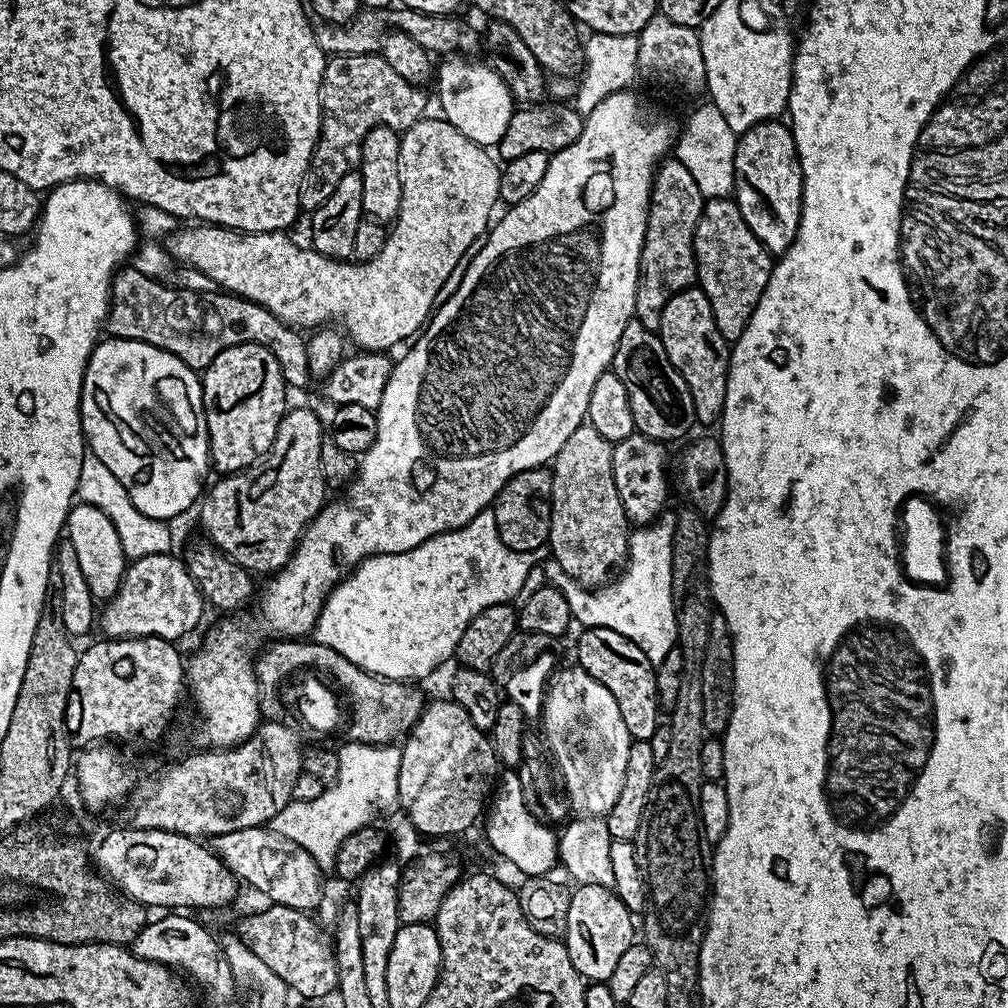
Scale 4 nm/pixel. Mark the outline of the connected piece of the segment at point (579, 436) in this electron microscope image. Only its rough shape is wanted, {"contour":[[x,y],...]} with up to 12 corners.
{"contour":[[580,424],[551,461],[547,551],[583,588],[628,563],[613,441]]}

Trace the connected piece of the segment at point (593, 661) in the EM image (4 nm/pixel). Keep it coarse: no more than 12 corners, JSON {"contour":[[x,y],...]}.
{"contour":[[584,628],[579,667],[618,702],[633,740],[662,720],[653,664],[614,630]]}

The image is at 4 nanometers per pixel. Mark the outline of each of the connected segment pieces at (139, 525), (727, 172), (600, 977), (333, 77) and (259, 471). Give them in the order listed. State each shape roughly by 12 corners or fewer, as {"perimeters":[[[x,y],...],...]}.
{"perimeters":[[[90,450],[76,496],[102,509],[129,561],[172,552],[172,532],[130,502]],[[718,106],[688,116],[674,156],[710,200],[733,195],[738,133]],[[597,884],[571,889],[564,944],[606,982],[634,942],[633,913]],[[383,55],[331,57],[300,187],[315,212],[359,169],[371,128],[425,119]],[[289,407],[263,458],[219,477],[200,524],[275,574],[326,503],[326,428]]]}

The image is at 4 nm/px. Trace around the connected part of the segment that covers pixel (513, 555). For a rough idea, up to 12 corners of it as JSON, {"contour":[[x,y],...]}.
{"contour":[[494,514],[371,556],[314,639],[387,680],[455,657],[538,556]]}

